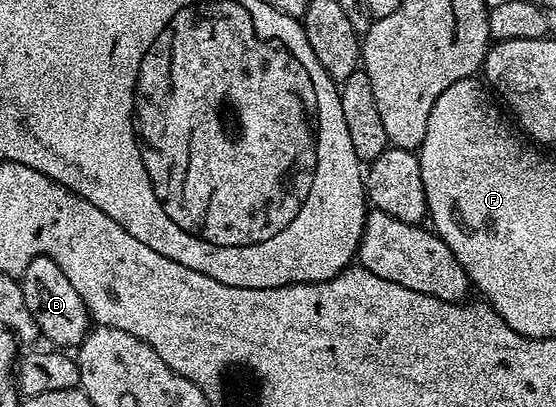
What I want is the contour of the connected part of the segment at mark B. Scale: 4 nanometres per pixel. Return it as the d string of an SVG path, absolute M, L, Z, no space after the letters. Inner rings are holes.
M46 255L33 258L28 268L19 278L21 293L24 294L25 307L32 313L39 334L60 349L74 349L82 343L92 320L80 293L72 286L72 281L64 276L60 265Z

